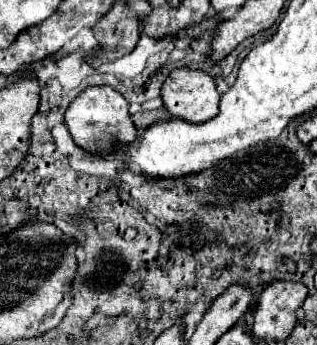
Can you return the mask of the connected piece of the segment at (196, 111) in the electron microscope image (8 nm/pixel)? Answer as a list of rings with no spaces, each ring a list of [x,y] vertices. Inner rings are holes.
[[[180,67],[170,73],[170,77],[162,85],[162,99],[172,117],[182,117],[194,123],[202,123],[216,117],[220,107],[220,93],[216,91],[214,77],[210,77],[200,69],[190,69],[190,67]]]

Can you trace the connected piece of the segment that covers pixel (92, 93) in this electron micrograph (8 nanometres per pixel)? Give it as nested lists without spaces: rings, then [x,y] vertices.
[[[108,85],[84,89],[66,109],[64,121],[68,125],[68,131],[74,139],[74,143],[92,153],[106,155],[114,149],[116,143],[130,143],[138,137],[138,131],[128,113],[128,101],[116,89],[112,89]]]

